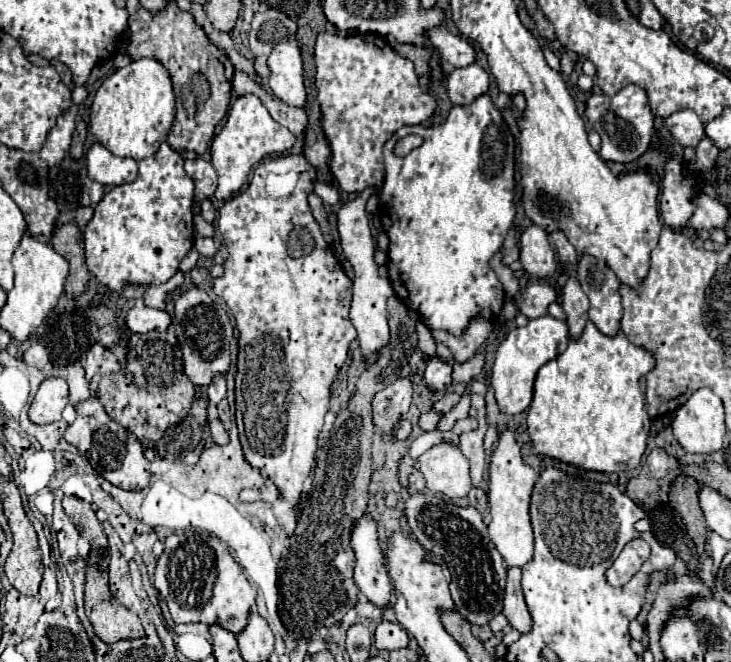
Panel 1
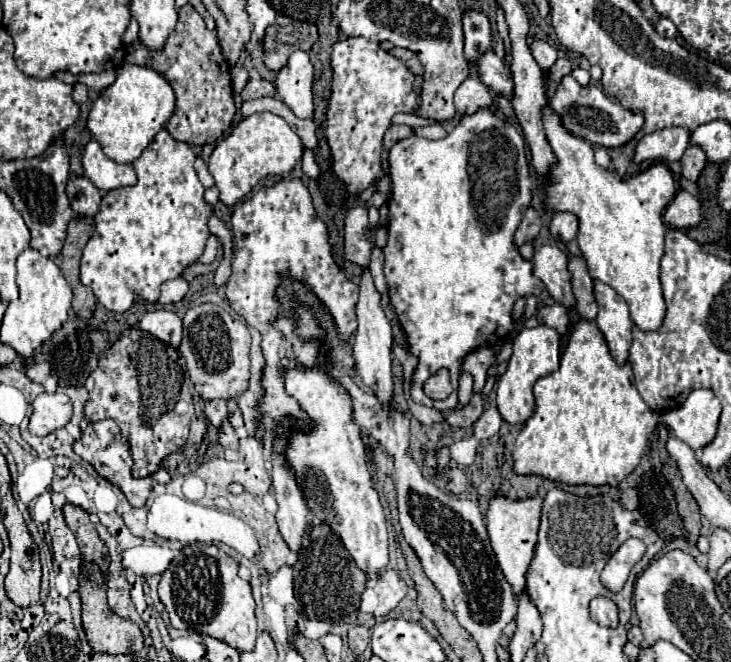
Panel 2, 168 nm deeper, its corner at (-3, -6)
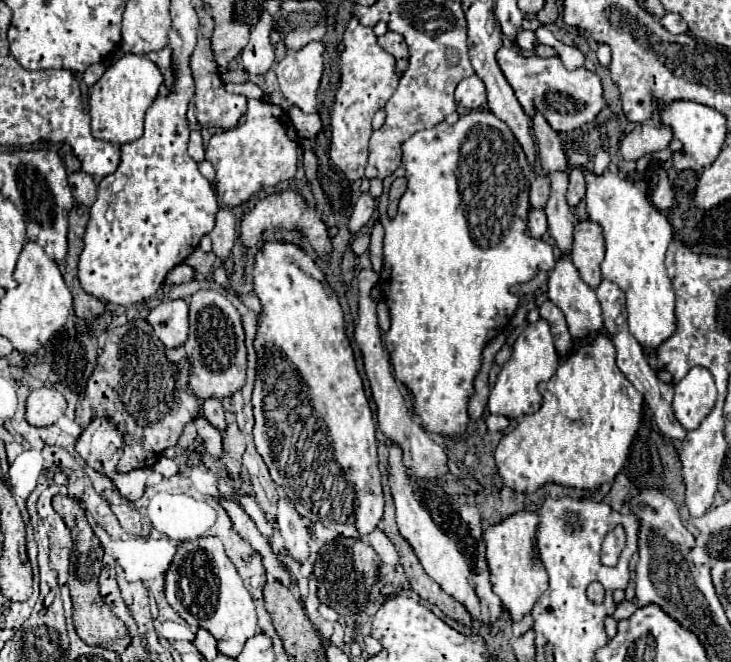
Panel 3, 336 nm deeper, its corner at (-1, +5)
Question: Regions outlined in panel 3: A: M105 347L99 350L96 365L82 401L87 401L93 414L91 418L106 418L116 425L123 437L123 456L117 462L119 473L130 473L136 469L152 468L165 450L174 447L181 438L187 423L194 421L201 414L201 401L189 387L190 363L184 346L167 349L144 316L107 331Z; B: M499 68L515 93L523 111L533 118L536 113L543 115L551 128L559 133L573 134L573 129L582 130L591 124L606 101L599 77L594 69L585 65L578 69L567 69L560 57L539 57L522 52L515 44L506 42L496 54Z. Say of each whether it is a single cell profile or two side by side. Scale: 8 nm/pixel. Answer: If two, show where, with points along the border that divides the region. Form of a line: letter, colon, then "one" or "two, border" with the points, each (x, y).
A: one
B: one

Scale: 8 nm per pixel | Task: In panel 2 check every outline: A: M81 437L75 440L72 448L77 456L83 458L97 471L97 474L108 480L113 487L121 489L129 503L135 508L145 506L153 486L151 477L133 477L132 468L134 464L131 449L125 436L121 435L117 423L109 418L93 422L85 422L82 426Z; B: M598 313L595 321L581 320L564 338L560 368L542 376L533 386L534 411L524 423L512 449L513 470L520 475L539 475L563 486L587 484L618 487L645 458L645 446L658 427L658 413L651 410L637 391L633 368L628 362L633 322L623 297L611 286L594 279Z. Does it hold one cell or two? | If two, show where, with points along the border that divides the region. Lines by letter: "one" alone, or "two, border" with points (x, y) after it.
A: one
B: two, border (594, 321), (604, 337), (610, 355), (619, 364), (625, 360), (627, 361)

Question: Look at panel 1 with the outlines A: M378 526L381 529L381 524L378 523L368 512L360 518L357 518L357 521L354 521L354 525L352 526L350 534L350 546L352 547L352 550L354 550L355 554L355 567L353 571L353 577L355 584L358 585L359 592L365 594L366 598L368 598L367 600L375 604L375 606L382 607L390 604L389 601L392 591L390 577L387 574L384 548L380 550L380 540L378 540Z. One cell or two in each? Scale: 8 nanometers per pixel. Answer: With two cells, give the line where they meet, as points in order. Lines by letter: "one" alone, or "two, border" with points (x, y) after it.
A: one

